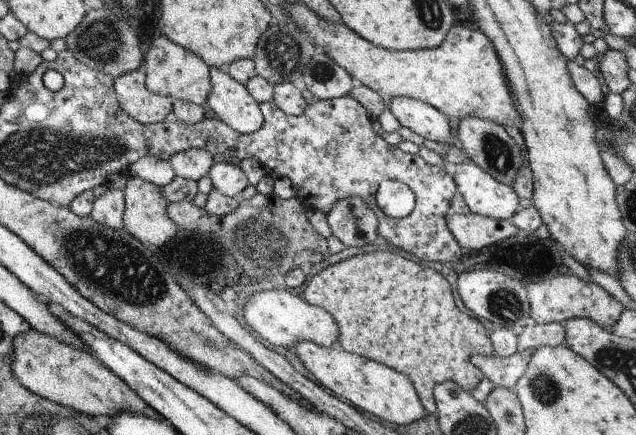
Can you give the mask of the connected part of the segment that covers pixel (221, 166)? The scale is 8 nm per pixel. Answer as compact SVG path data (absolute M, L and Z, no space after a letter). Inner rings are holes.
M227 162L214 163L208 177L217 191L231 198L240 197L244 189L251 184L243 169Z

